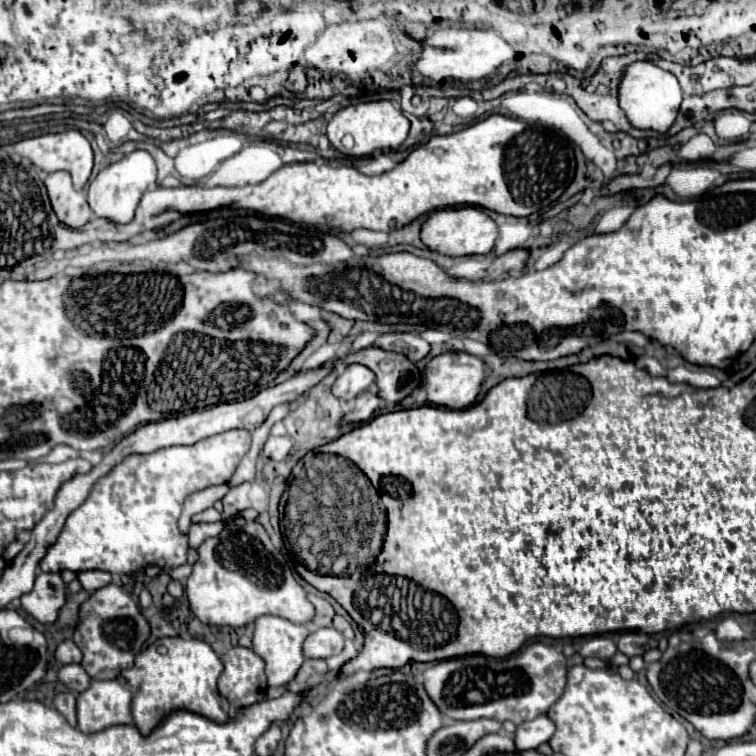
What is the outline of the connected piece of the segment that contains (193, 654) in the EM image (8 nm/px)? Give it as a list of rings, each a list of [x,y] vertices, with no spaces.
[[[174,636],[158,638],[156,642],[152,642],[144,652],[136,656],[134,666],[122,672],[134,692],[132,716],[138,730],[144,736],[150,734],[168,712],[180,708],[202,714],[214,722],[226,722],[230,704],[216,688],[216,680],[222,670],[222,660],[204,640],[184,640],[180,636]]]

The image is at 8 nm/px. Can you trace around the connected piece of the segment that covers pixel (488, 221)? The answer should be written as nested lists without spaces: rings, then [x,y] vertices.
[[[464,206],[464,208],[444,208],[424,222],[422,226],[422,242],[430,250],[438,250],[446,256],[470,256],[470,254],[488,254],[498,240],[498,226],[496,222],[480,208]]]

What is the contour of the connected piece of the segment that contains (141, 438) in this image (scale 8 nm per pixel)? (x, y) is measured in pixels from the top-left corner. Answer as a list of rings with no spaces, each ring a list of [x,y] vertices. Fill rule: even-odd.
[[[318,368],[318,370],[310,370],[306,374],[296,374],[294,378],[286,380],[282,384],[276,384],[272,388],[260,390],[256,396],[246,398],[242,402],[232,402],[232,404],[224,402],[224,404],[216,404],[216,406],[200,410],[200,412],[190,412],[190,414],[184,414],[184,416],[178,416],[178,418],[168,418],[168,420],[162,420],[162,422],[144,424],[144,426],[140,426],[140,430],[136,430],[136,432],[128,434],[126,438],[122,438],[102,458],[102,462],[96,466],[96,470],[100,470],[100,476],[104,476],[104,474],[108,474],[108,470],[112,470],[116,464],[120,464],[124,460],[124,456],[128,456],[128,454],[148,454],[148,452],[154,452],[154,450],[160,450],[160,448],[166,448],[166,446],[176,446],[176,444],[196,444],[202,438],[208,438],[208,436],[214,436],[214,434],[226,432],[226,430],[234,430],[234,428],[244,428],[244,430],[252,432],[266,420],[266,416],[270,414],[270,410],[274,406],[278,406],[282,402],[294,402],[298,396],[304,396],[330,370],[332,368]]]

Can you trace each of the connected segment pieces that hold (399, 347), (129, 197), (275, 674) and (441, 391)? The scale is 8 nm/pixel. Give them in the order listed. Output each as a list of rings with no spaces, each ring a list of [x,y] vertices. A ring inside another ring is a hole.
[[[388,332],[388,334],[380,334],[374,340],[372,346],[382,348],[382,350],[388,350],[388,352],[404,354],[412,362],[422,360],[428,354],[428,350],[430,350],[428,342],[422,340],[414,332]]]
[[[134,150],[122,160],[106,166],[88,186],[88,204],[96,216],[112,220],[116,224],[128,224],[134,218],[136,206],[148,186],[156,182],[156,164],[146,150]]]
[[[260,616],[254,620],[254,646],[252,650],[266,662],[266,678],[268,686],[286,686],[298,672],[304,662],[302,642],[308,636],[308,628],[304,624],[294,624],[280,616]]]
[[[446,352],[446,354],[432,358],[426,364],[424,378],[426,378],[428,402],[438,404],[438,406],[446,406],[452,410],[462,410],[462,408],[468,408],[476,400],[480,384],[486,378],[486,366],[480,358],[476,358],[468,352]]]

